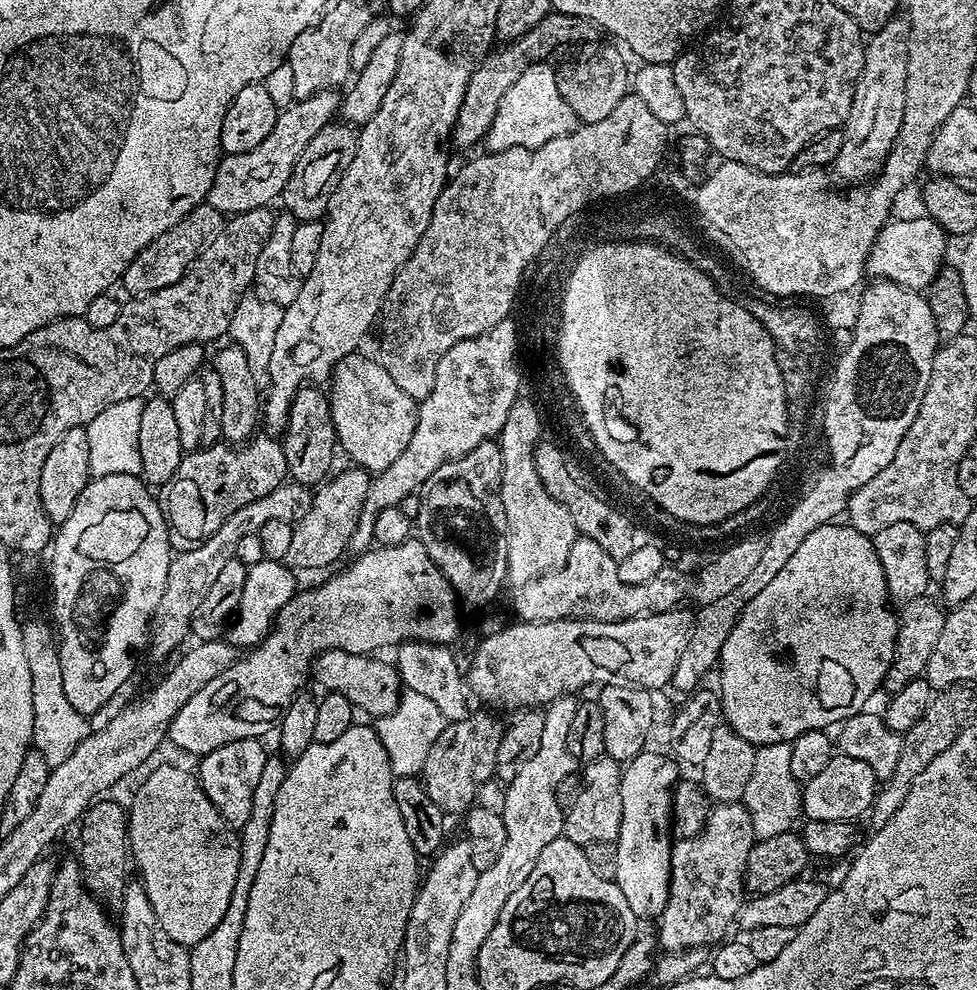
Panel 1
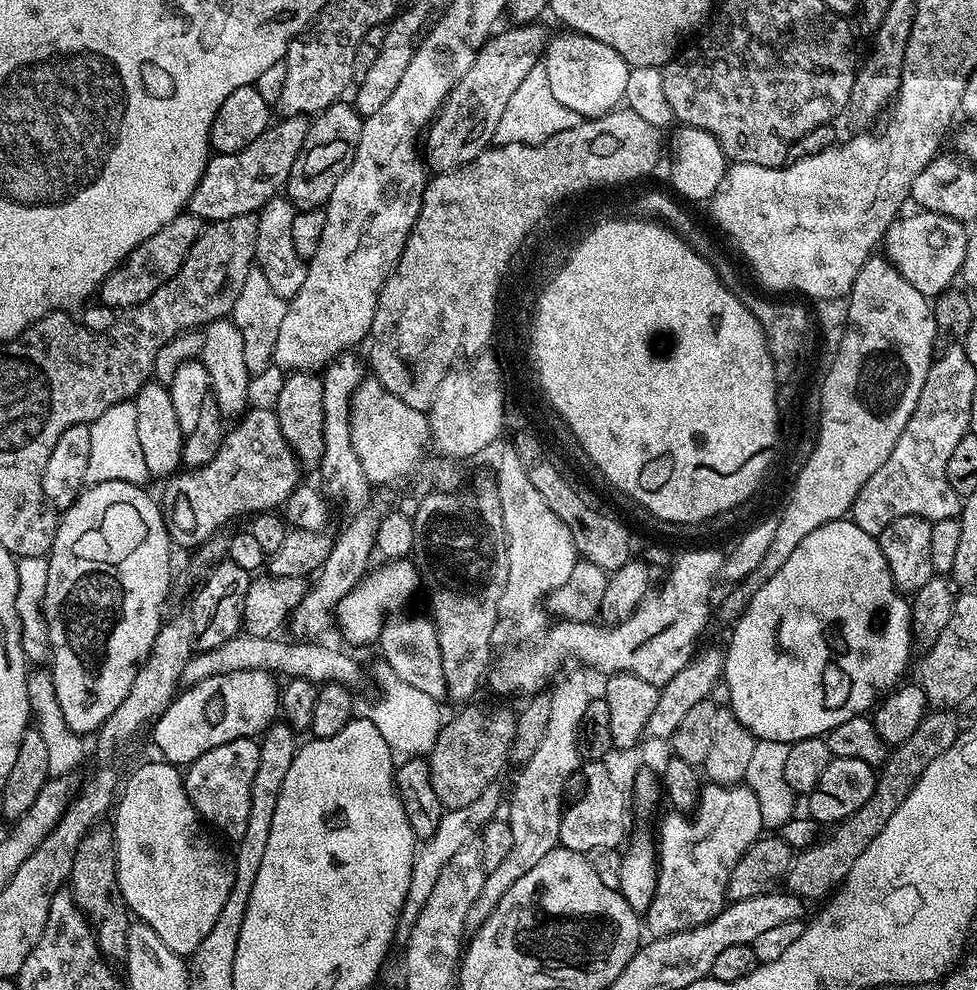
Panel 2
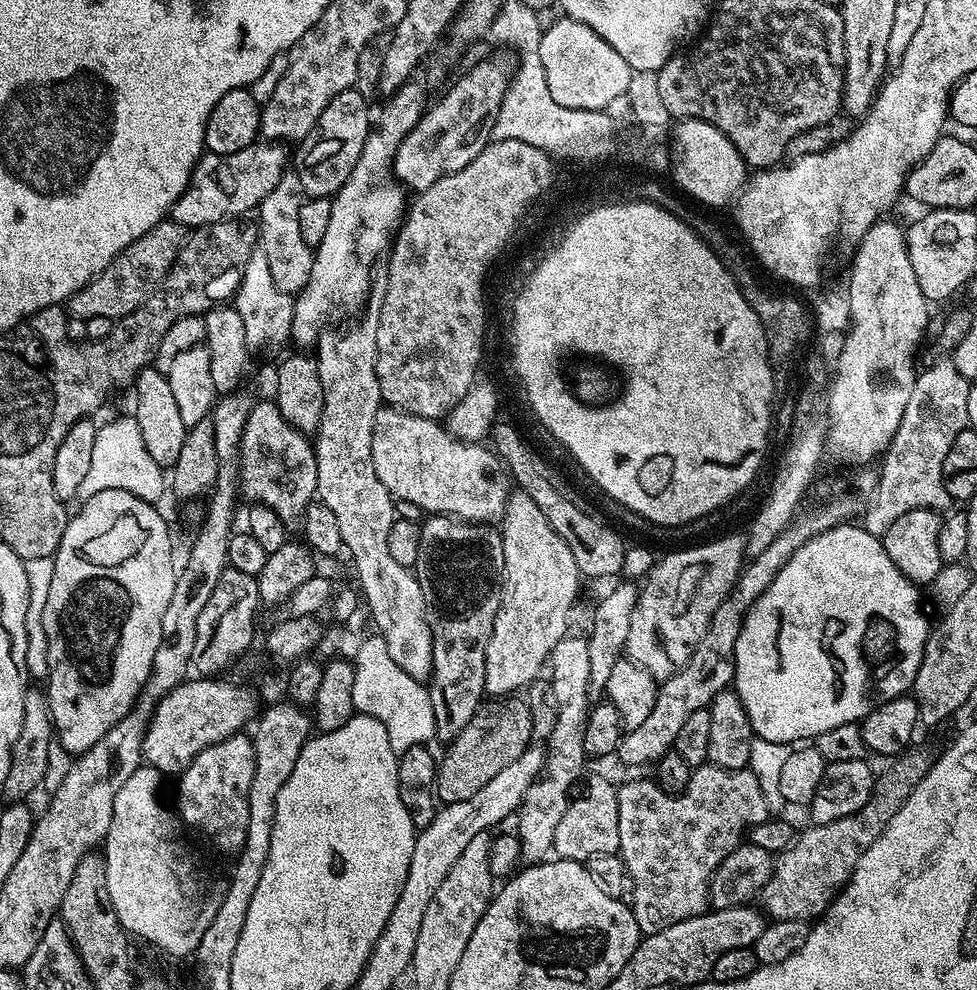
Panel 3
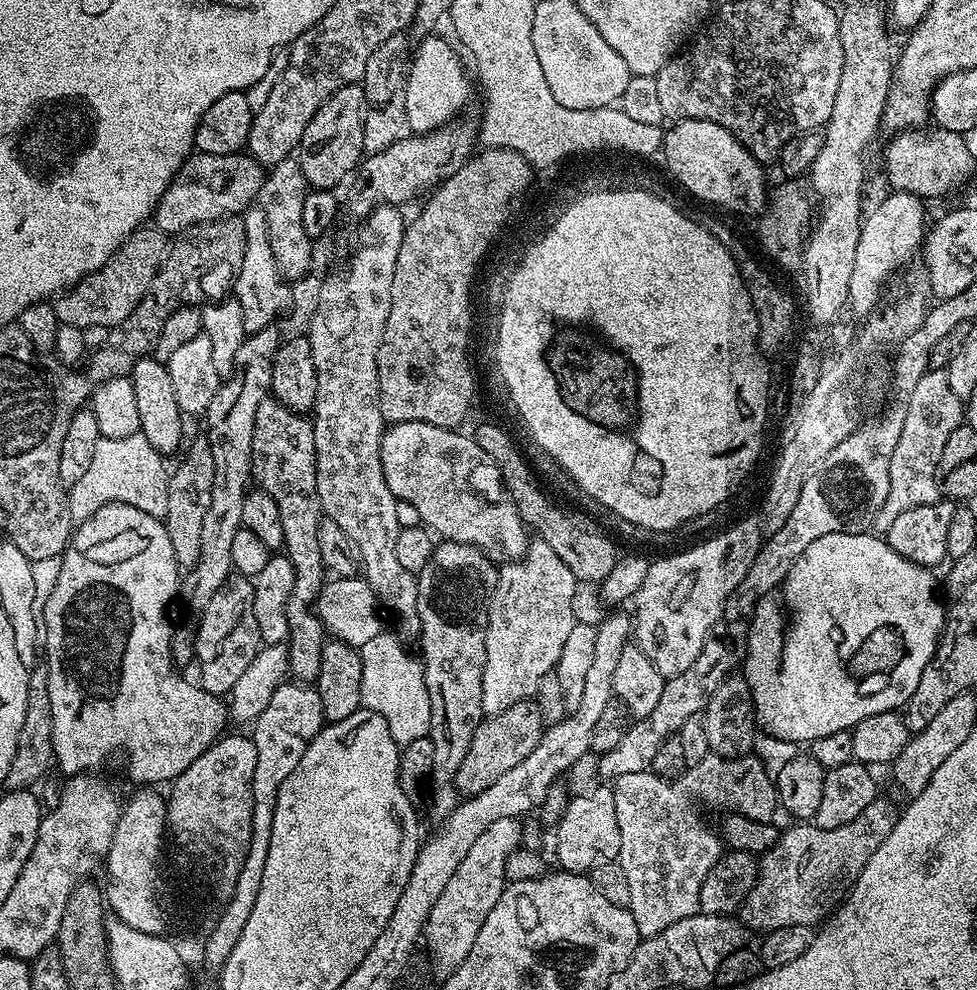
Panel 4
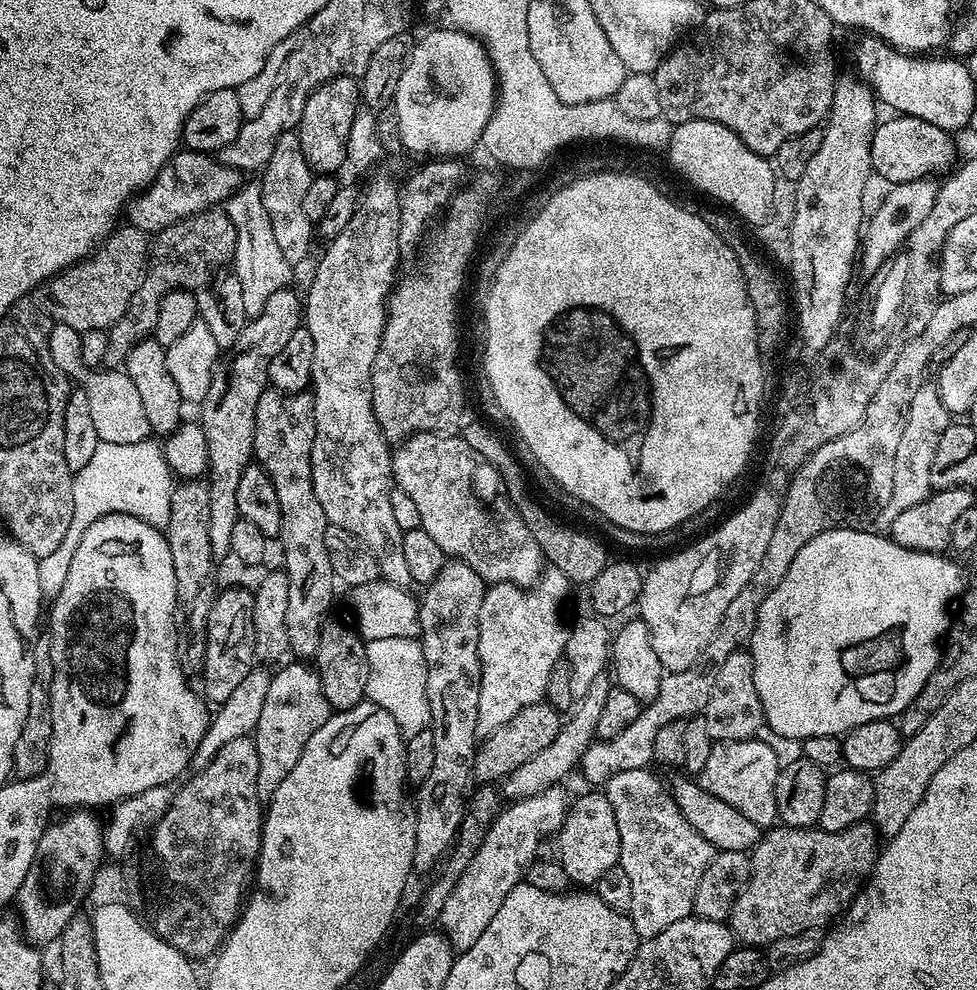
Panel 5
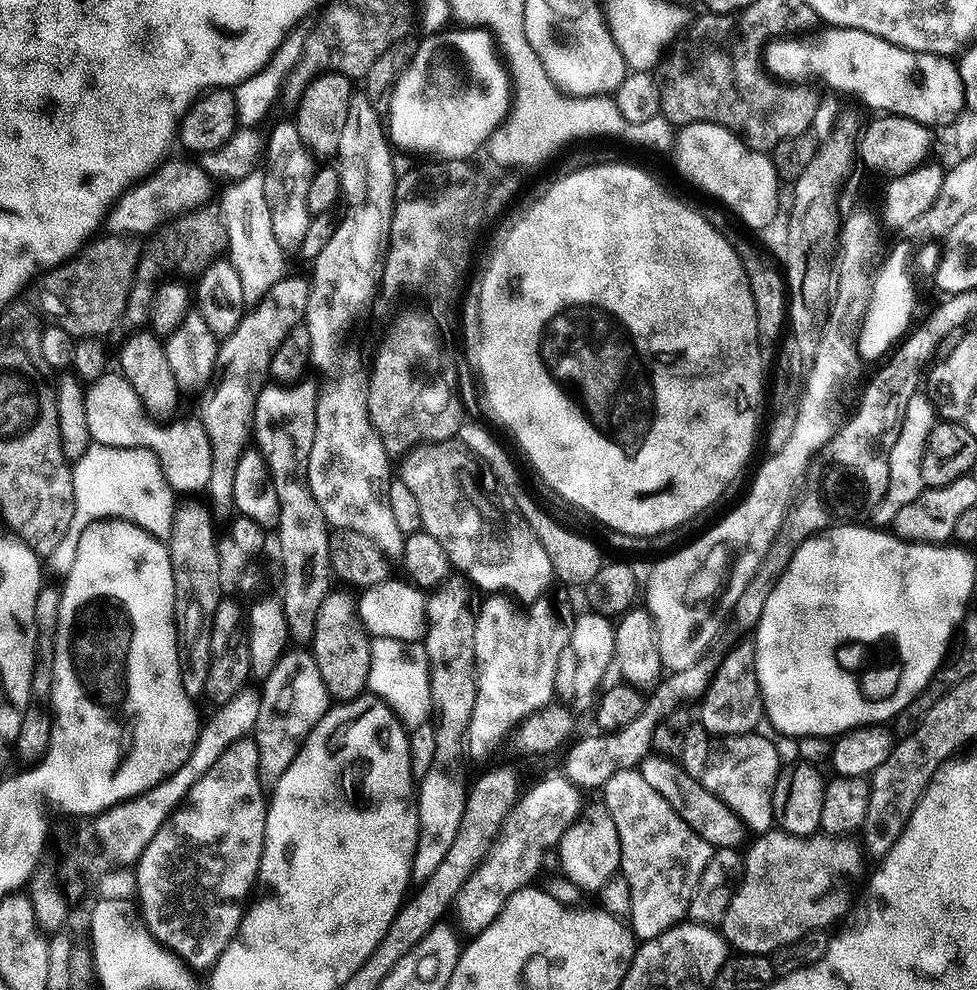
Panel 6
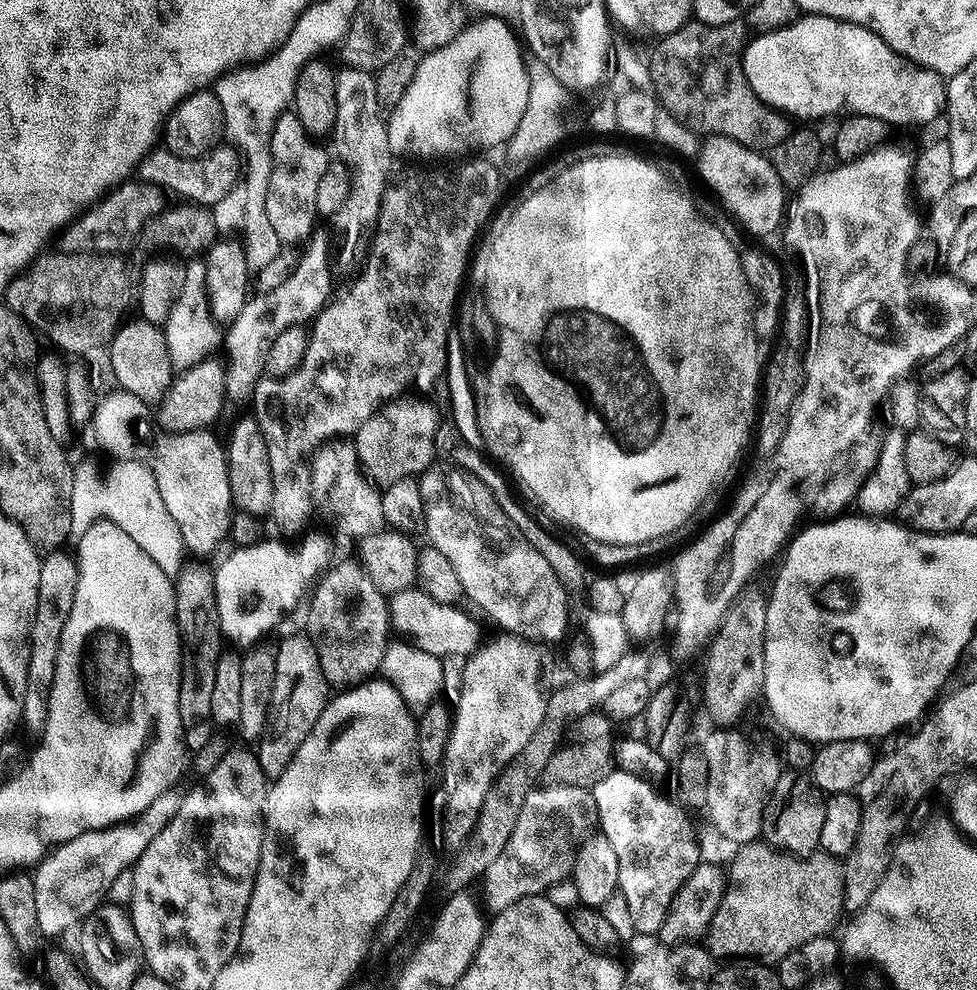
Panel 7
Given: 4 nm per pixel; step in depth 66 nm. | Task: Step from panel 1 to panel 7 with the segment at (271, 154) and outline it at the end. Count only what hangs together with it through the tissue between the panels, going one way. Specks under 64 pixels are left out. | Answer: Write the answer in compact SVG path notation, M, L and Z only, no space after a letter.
M139 178L129 179L117 184L107 196L96 201L90 208L84 209L63 232L59 233L59 247L65 252L110 252L123 253L124 247L131 245L139 237L155 216L165 211L165 189L159 184L151 184Z

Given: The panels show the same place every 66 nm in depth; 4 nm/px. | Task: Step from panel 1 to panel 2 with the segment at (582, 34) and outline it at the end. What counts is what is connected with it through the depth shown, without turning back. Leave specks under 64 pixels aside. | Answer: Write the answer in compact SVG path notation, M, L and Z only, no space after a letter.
M543 24L510 26L508 30L493 33L480 47L473 65L455 84L454 90L448 92L443 107L425 133L424 160L431 171L439 174L460 168L493 143L494 130L511 95L545 55L550 33Z

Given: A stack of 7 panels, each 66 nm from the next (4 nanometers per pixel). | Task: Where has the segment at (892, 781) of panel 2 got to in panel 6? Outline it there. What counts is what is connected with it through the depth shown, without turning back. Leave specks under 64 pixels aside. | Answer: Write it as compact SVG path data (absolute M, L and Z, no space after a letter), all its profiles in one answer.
M779 830L765 831L756 838L752 845L747 845L748 853L743 853L736 891L732 893L730 906L726 906L726 914L718 925L720 935L737 953L771 957L779 948L780 951L787 949L789 944L811 932L831 929L832 923L835 925L847 917L854 904L852 883L860 872L862 857L861 849L857 845L856 849L851 839L833 838L827 834L801 838Z

